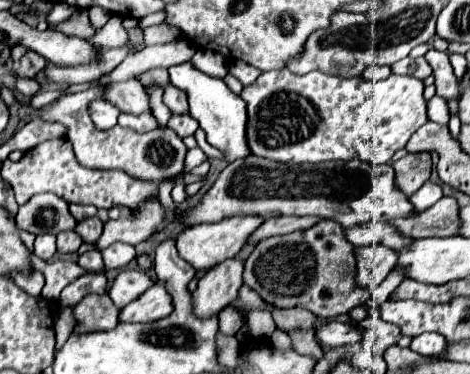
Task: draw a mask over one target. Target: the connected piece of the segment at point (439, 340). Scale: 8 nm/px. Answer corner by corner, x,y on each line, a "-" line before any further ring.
423,333
423,335
417,335
411,341
411,345
409,345
411,351
415,351
419,355
425,355
425,357
443,353
445,347
447,347
447,341
445,341
445,337
439,337
439,333

